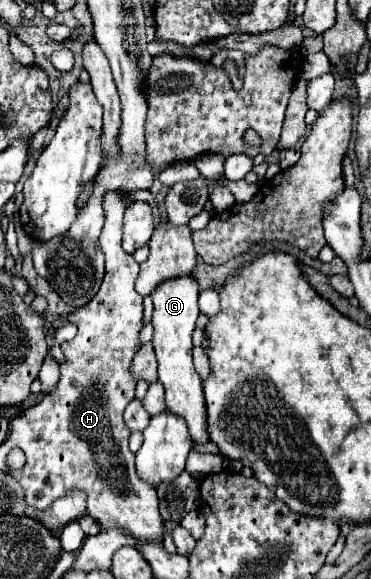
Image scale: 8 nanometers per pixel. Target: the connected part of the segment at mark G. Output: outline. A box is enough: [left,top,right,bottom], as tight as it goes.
[152,276,206,444]

